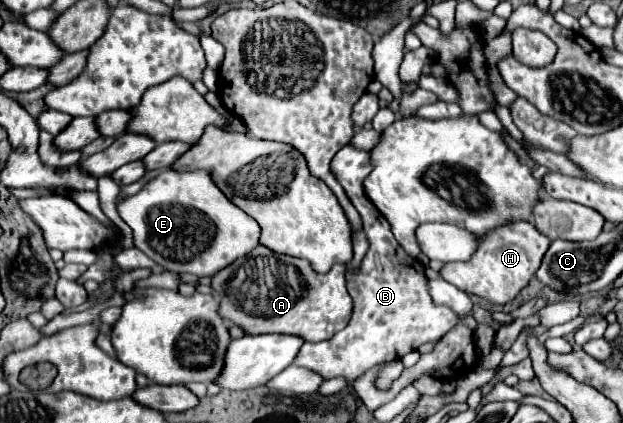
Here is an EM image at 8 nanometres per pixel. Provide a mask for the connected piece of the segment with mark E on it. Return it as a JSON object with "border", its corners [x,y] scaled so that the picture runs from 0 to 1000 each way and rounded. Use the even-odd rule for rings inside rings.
{"border":[[[260,404],[225,456],[189,480],[193,513],[215,546],[215,579],[276,645],[340,655],[414,579],[417,537],[343,437],[331,404]]]}

